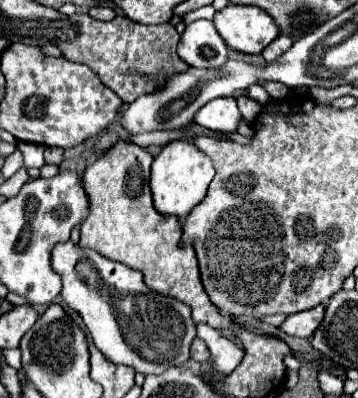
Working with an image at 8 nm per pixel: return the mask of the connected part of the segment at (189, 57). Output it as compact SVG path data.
M198 19L186 25L178 43L178 55L192 67L208 65L206 69L216 69L228 59L228 47L212 21Z

